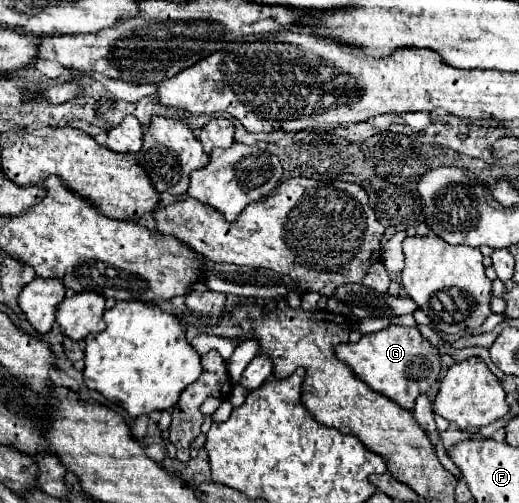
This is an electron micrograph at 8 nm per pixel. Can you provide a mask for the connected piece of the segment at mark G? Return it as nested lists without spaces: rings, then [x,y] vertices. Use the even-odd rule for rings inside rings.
[[[395,324],[379,332],[363,334],[359,342],[341,344],[335,348],[335,354],[367,386],[375,388],[377,392],[397,402],[405,410],[411,410],[415,406],[415,400],[419,394],[429,392],[429,388],[435,384],[441,370],[441,358],[437,350],[431,346],[431,342],[423,338],[417,328],[395,326]]]

